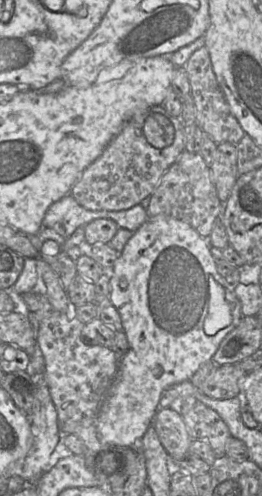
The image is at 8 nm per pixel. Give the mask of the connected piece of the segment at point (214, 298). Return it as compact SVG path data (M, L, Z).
M210 280L209 292L209 309L203 329L206 335L213 336L231 324L232 313L225 299L225 290L216 280Z

